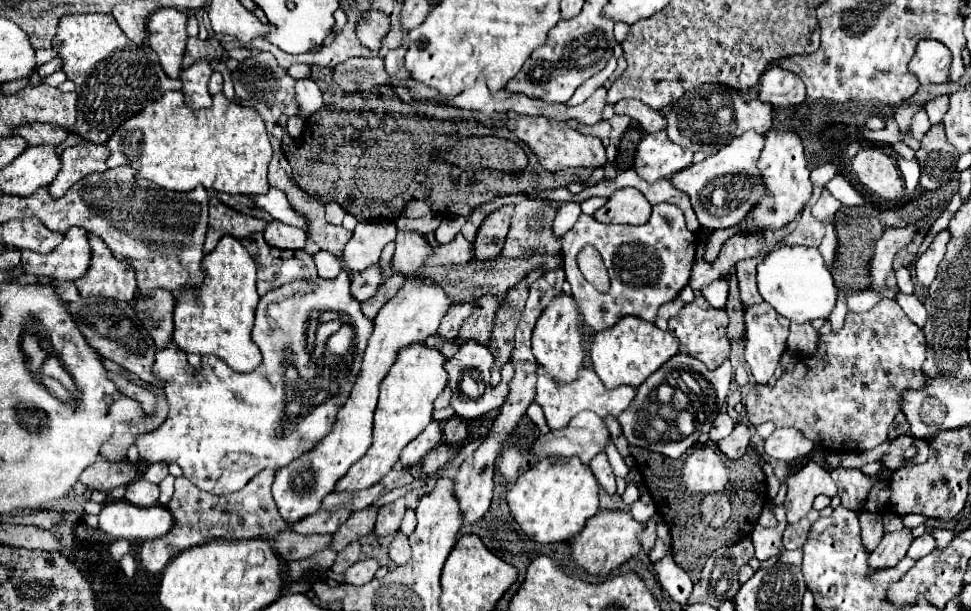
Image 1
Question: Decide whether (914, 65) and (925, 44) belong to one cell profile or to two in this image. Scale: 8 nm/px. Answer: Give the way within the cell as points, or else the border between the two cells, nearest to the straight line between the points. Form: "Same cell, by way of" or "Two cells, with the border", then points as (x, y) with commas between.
Same cell, by way of (921, 66)

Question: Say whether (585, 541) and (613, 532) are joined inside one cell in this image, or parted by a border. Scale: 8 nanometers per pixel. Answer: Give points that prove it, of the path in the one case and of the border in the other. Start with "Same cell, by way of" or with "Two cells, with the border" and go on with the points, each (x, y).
Same cell, by way of (599, 531)

